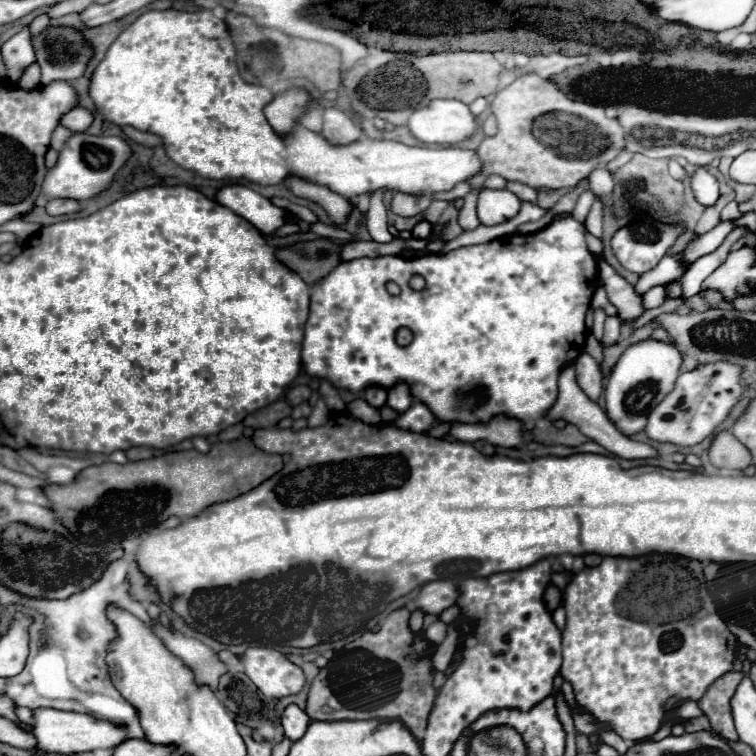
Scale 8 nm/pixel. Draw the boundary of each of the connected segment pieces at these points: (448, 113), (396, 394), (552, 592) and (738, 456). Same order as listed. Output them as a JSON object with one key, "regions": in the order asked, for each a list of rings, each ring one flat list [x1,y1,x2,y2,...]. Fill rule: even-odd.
{"regions":[[[435,99,427,107,413,111,413,115,407,121,407,127,413,133,413,137,425,145,455,145,475,133,477,119,471,115,469,107,461,101]],[[397,385,397,389,389,389,387,391,389,397,387,397,387,405,397,411,397,413,403,413,405,409,411,407,411,397,409,397,409,389,405,389,405,385]],[[549,585,543,599,545,599,547,609,549,609,549,611,555,611,555,609,561,605,561,601,563,601,563,593,561,593,561,589,557,589,555,585]],[[721,431,709,449,709,459,715,467,731,469,731,471,743,471,751,465,749,449,741,445,729,431]]]}

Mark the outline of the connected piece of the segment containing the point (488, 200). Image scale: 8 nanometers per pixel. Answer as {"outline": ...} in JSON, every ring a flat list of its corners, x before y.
{"outline":[[483,189,479,193,479,205,477,205,477,215,483,225,499,225,519,213,521,199,507,191,493,191,493,189]]}

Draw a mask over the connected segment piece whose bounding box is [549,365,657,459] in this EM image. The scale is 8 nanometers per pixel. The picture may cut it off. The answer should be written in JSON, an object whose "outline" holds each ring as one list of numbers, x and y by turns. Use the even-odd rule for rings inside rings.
{"outline":[[567,365,563,371,561,371,561,381,559,381,559,397,557,397,557,403,553,405,553,409,549,409,549,419,565,419,567,423,573,423,581,429,583,435,587,435,589,439,597,441,601,447,605,447,611,455,615,457,623,457,623,459,637,459,637,457,655,457,657,451,647,445,647,443,639,443,639,441,633,441,631,437,625,437,611,421,609,417,605,415,605,411,593,403,583,391,581,387,577,385,575,381,575,369,573,365]]}

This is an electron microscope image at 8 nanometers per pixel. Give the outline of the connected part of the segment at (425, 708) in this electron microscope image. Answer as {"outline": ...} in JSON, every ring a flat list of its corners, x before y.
{"outline":[[397,609,377,633,365,631,359,639,335,653,311,683,305,707,309,719,395,719,421,743,435,701,435,689,431,685,433,667,429,657,419,659,415,655,429,651,429,643,421,635,415,637,407,621,409,609]]}

